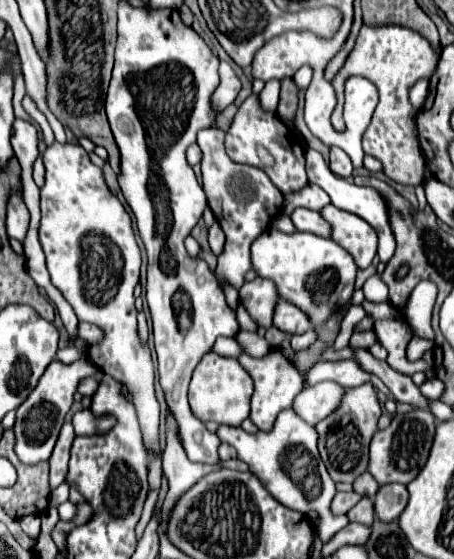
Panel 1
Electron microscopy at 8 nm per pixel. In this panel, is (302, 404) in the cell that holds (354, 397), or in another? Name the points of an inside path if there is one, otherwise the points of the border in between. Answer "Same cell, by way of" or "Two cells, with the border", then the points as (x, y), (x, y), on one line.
Two cells, with the border (315, 427), (321, 420), (328, 418), (329, 414), (332, 414), (333, 410), (337, 409), (337, 406), (341, 405), (341, 400), (344, 398), (345, 389)

